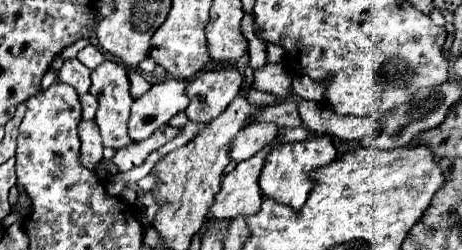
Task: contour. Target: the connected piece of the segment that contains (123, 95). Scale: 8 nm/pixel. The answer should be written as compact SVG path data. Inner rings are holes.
M106 60L96 70L92 70L90 78L92 78L90 94L98 96L98 110L96 110L94 120L98 122L98 128L100 128L102 146L106 146L106 148L128 146L132 140L130 140L130 136L126 132L126 122L128 122L128 116L130 116L132 96L130 96L130 80L128 80L126 70L118 62Z

